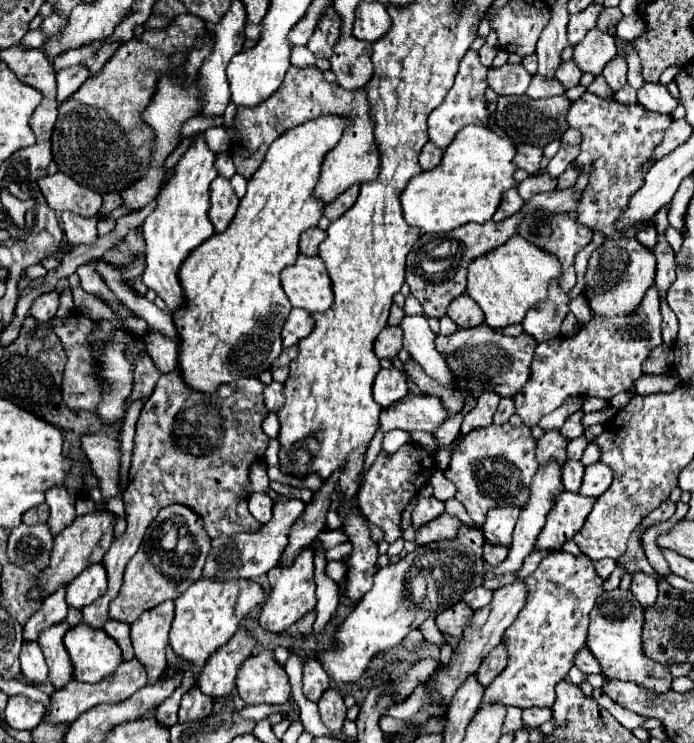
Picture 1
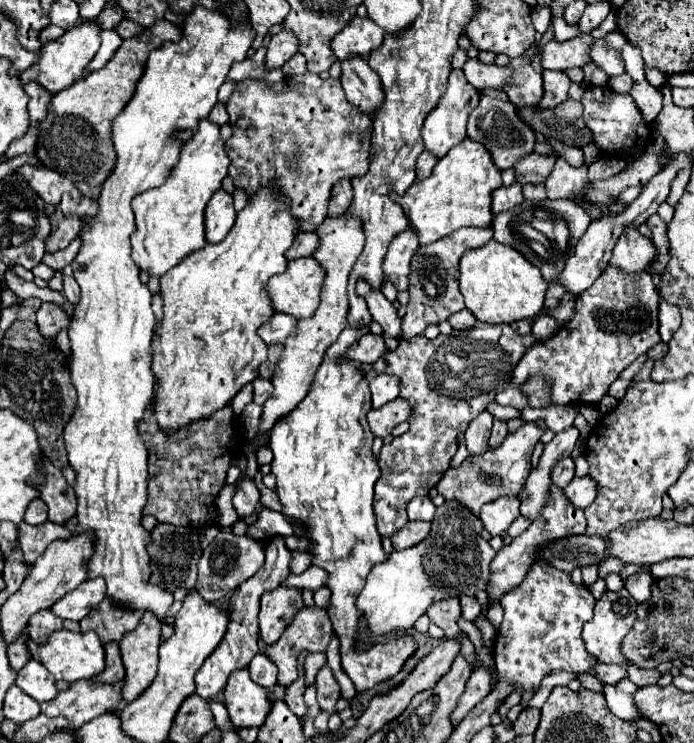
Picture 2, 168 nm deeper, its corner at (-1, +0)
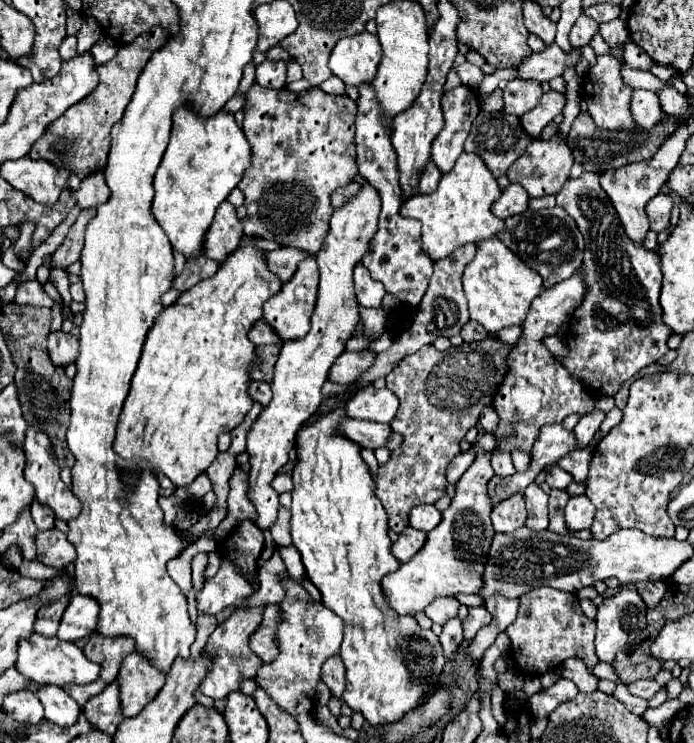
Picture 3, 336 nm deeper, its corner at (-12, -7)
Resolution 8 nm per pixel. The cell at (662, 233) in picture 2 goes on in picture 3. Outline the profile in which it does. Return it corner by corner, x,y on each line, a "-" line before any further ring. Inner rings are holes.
658,194
656,198
652,198
648,202
646,212
648,212
648,218
650,218
650,224
652,224
654,232
664,232
664,230
670,228
672,206
674,206
674,200
666,194

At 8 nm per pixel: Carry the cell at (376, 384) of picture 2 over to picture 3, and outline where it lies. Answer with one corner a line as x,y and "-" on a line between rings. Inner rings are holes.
366,386
348,400
346,414
350,418
360,418
360,420
392,422
396,410
398,410
396,394
392,394
388,388
376,390
374,386

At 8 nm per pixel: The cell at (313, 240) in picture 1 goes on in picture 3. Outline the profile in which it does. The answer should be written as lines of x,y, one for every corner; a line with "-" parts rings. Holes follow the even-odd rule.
284,246
280,250
268,252
266,260
268,260
268,268
286,284
294,276
298,264
310,256
312,254
308,254
306,250
296,250
292,246

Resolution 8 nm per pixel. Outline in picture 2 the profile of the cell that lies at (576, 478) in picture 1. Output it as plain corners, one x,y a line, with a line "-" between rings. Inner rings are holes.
565,457
565,459
559,459
557,465
553,467
551,471
551,481
553,485
557,487
567,487
569,481
575,477
575,465
573,465
573,459
571,457

